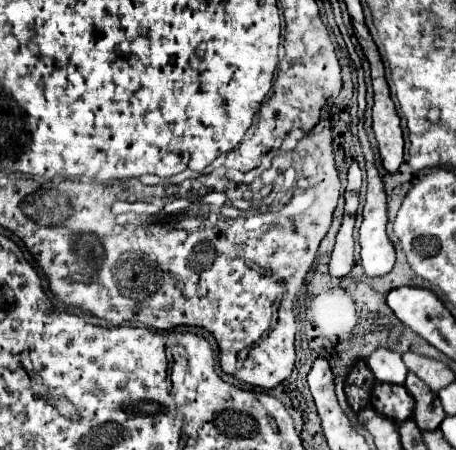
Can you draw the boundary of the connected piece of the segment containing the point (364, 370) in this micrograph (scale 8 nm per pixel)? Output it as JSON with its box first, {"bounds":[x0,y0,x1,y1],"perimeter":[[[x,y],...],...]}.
{"bounds":[344,361,376,411],"perimeter":[[[360,361],[350,369],[344,389],[346,389],[348,403],[354,411],[370,405],[370,391],[374,387],[374,383],[376,383],[376,379],[374,379],[370,367],[366,365],[366,361]]]}

